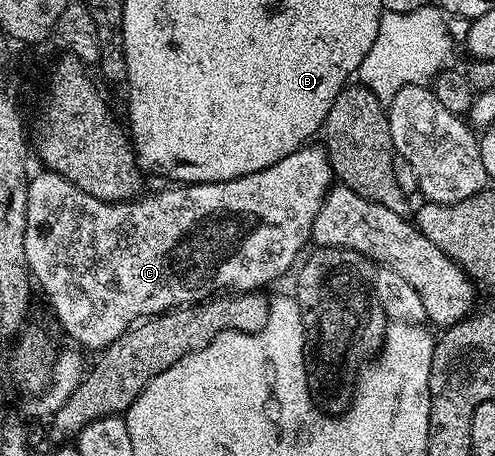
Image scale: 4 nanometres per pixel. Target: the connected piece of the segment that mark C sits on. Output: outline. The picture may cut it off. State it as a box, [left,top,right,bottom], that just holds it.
[26,146,334,350]

